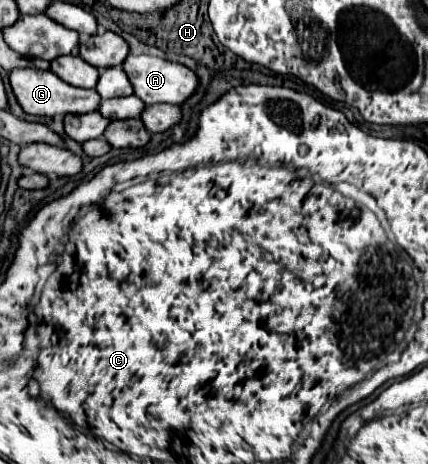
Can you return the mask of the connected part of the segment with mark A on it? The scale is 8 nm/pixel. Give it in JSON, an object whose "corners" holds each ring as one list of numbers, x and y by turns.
{"corners":[[127,55,127,59,121,63,121,69,127,73,131,85,133,85,133,93,145,103,145,105,153,105,153,103,183,103,197,87,197,77,191,69,187,69,181,63,173,63,167,59,159,59,159,57,149,57,149,55]]}

